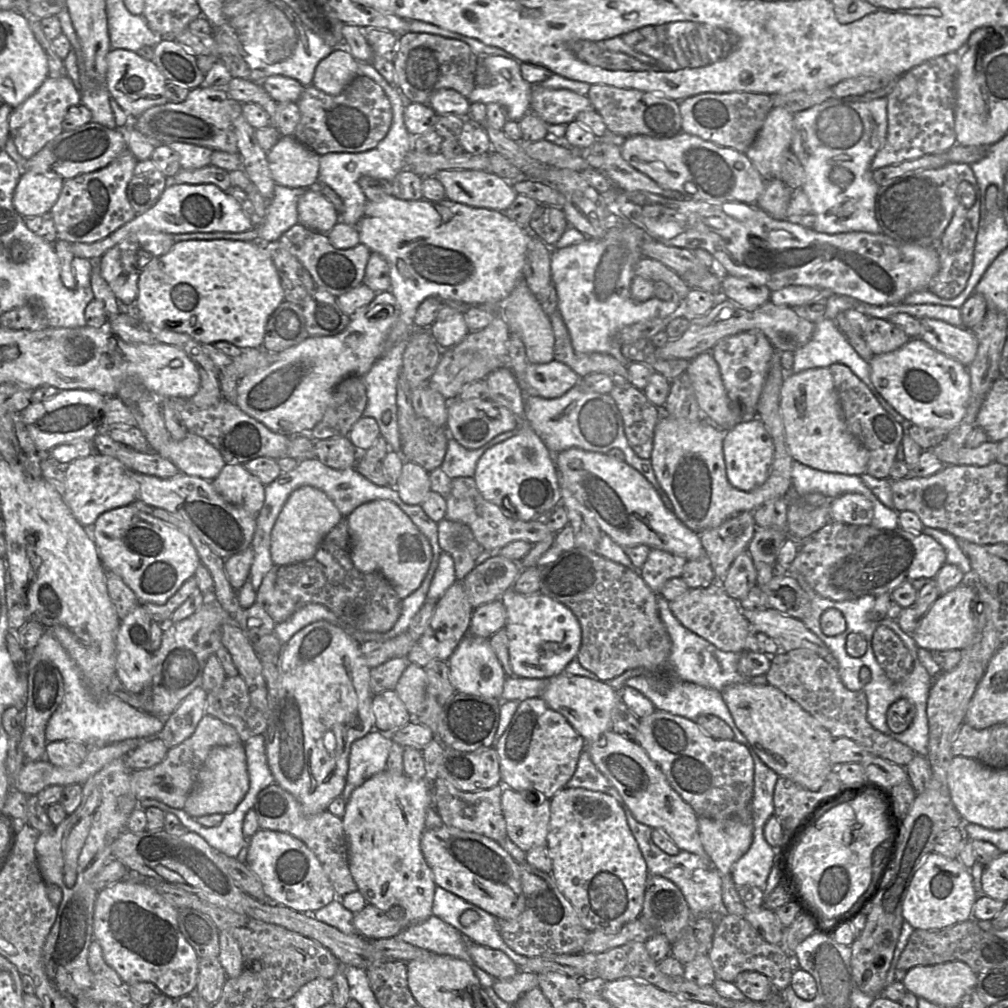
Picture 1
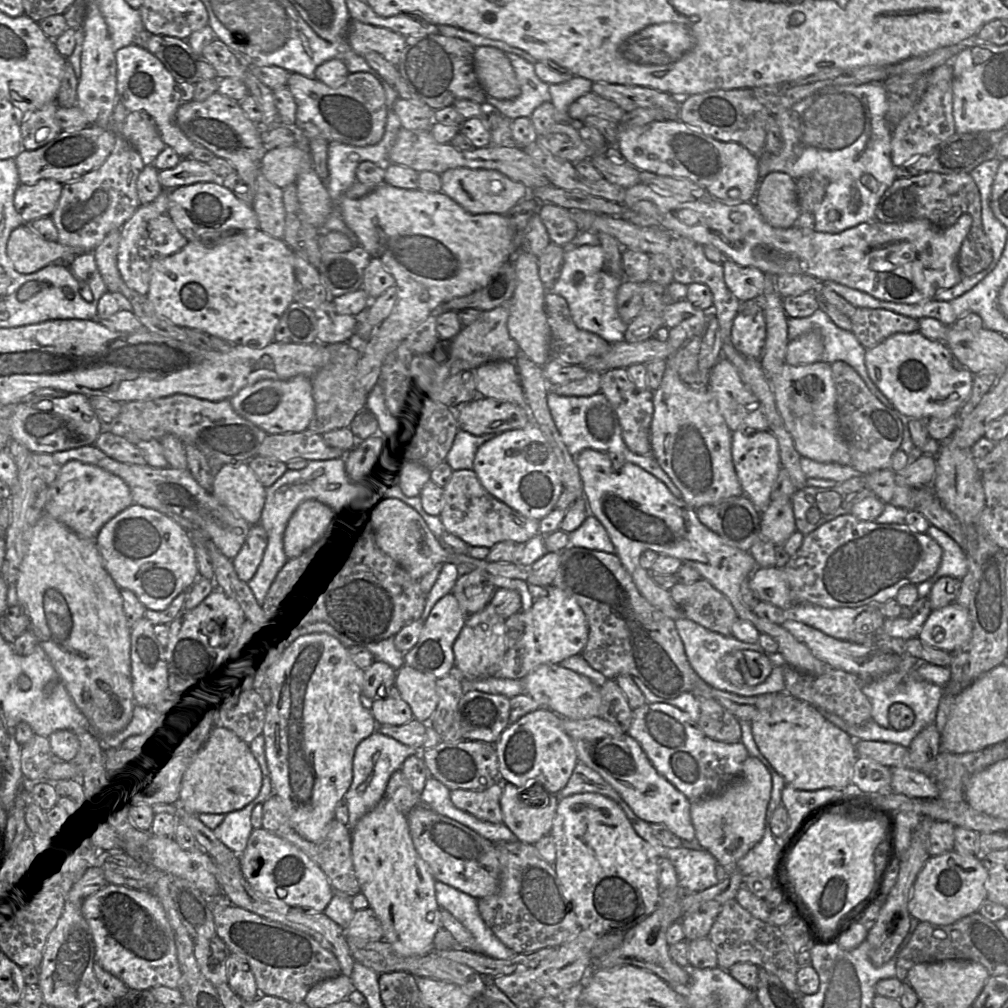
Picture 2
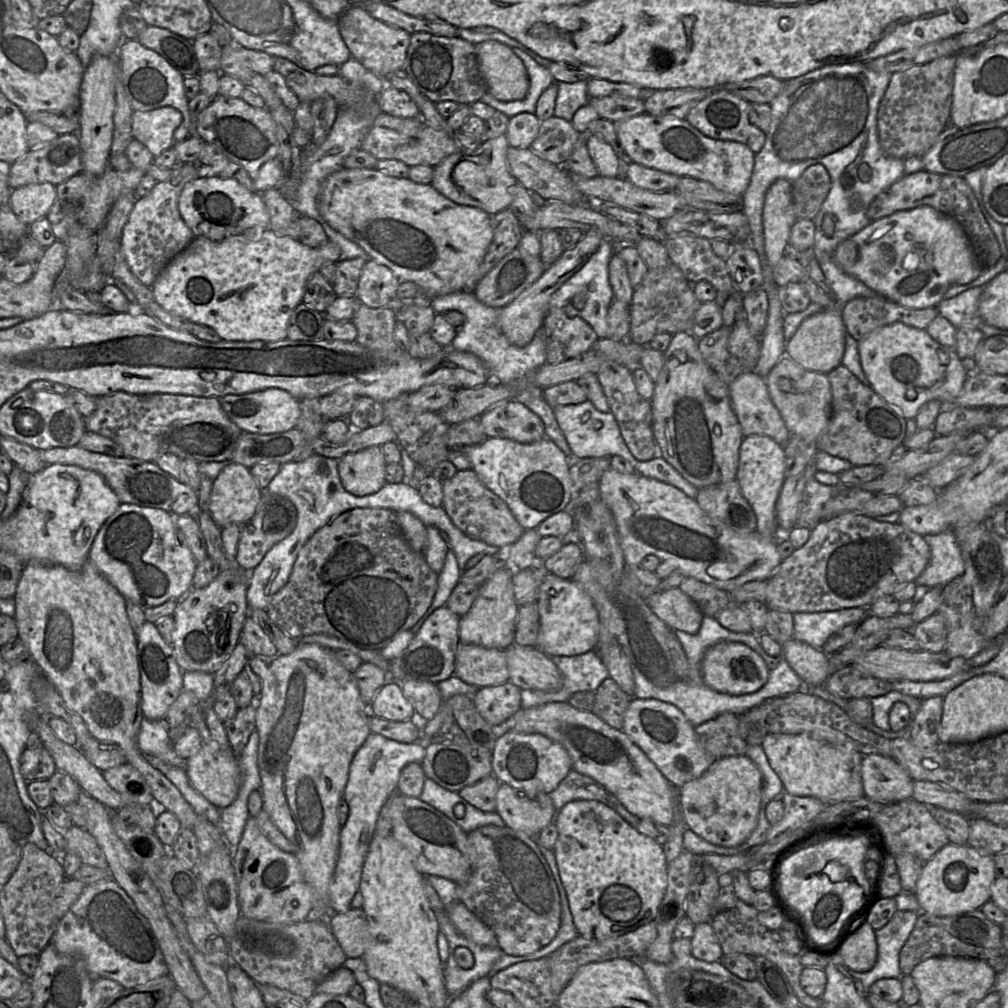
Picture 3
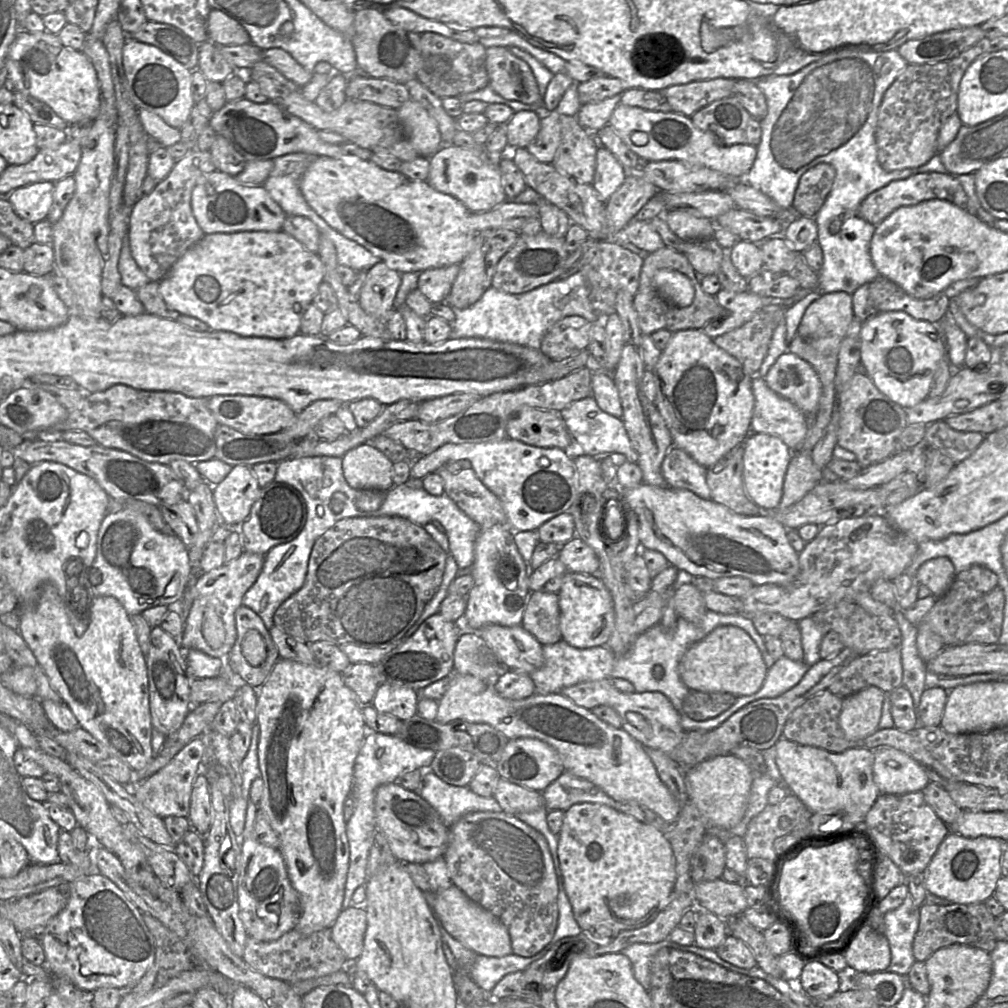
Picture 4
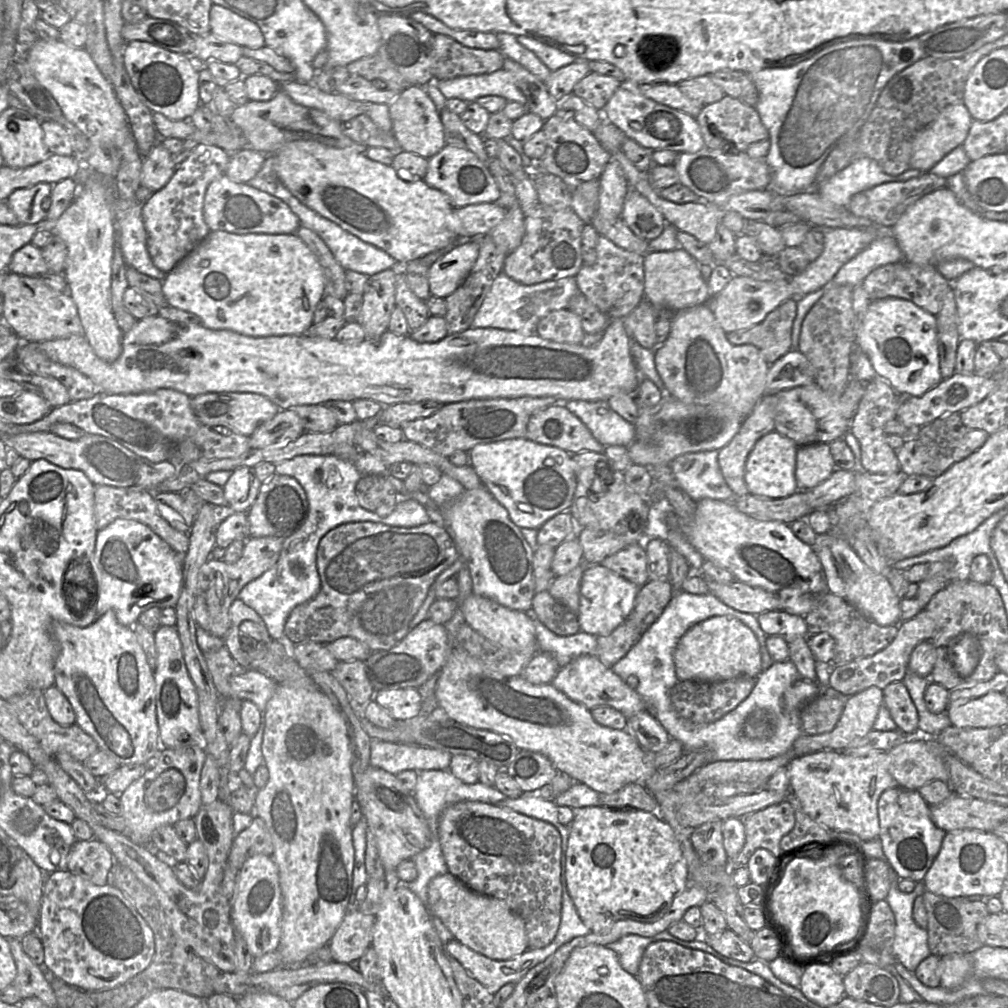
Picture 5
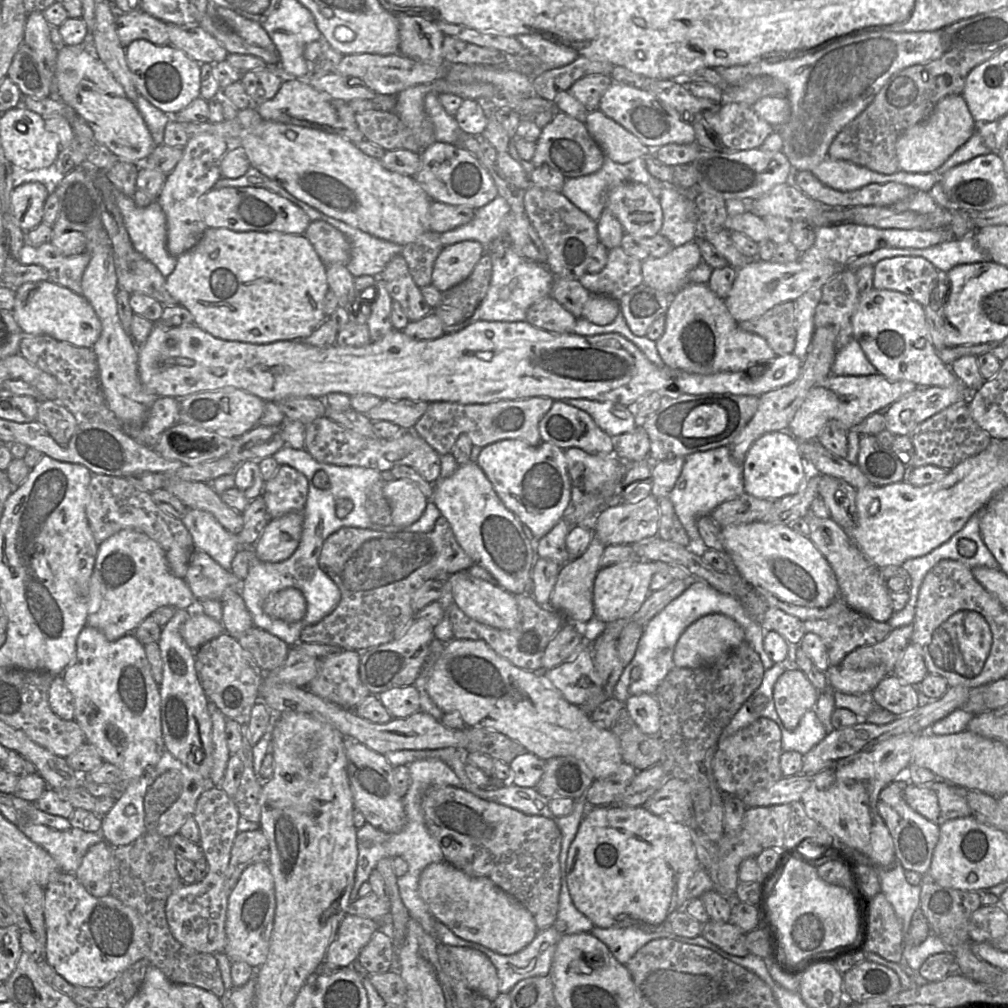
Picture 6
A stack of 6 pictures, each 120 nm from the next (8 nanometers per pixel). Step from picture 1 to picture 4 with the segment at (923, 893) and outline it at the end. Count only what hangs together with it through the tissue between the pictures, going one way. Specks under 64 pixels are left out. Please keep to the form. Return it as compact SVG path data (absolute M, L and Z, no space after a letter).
M950 832L924 871L926 890L954 904L984 903L993 896L997 881L1002 877L1000 860L1003 850L1004 842L997 838L966 838Z

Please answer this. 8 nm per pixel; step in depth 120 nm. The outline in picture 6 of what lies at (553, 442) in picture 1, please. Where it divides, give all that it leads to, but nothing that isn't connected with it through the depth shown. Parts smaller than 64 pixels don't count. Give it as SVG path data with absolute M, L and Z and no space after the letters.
M571 398L564 401L568 405L588 413L597 426L611 437L631 433L638 427L638 418L625 405L611 401L600 402L583 398Z

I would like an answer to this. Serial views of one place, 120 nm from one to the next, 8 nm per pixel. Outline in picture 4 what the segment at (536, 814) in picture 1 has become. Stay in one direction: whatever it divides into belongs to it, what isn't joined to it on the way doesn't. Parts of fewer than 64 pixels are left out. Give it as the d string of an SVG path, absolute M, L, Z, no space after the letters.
M503 778L498 782L494 798L503 811L511 815L532 812L544 806L542 792L527 789Z

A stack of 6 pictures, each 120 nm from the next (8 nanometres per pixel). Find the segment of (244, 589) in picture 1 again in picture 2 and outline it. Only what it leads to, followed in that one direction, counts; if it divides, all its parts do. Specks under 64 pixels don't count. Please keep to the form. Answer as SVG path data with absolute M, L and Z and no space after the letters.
M344 458L309 461L303 469L287 469L273 485L266 488L266 500L259 524L267 533L268 543L256 573L247 582L257 603L259 605L263 604L277 574L288 562L284 552L283 537L288 521L299 505L307 500L317 500L330 507L336 514L346 514L363 512L369 505L382 499L399 500L416 510L442 546L441 542L444 542L443 535L446 531L441 518L440 516L432 516L426 513L419 496L407 497L398 485L385 485L376 479L373 479L364 488L353 488L346 474Z

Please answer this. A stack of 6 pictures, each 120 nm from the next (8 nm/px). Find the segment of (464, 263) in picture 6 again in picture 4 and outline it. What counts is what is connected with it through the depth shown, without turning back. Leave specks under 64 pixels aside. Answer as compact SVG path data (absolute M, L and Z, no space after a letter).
M460 264L427 269L420 273L417 281L417 289L419 289L431 303L443 303L450 294L459 270Z

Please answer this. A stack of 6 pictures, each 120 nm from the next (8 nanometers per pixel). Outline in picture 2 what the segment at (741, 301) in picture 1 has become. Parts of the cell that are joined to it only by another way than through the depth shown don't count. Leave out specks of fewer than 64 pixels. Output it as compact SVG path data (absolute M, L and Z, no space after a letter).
M730 259L722 263L724 280L740 302L760 300L765 288L765 274L755 267L743 267Z

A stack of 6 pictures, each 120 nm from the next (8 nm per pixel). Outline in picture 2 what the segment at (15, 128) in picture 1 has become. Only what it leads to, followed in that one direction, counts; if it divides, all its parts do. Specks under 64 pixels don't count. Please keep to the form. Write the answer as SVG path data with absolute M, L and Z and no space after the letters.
M51 102L31 112L21 122L20 130L24 150L36 150L46 145L62 131L56 120L58 108L56 102Z

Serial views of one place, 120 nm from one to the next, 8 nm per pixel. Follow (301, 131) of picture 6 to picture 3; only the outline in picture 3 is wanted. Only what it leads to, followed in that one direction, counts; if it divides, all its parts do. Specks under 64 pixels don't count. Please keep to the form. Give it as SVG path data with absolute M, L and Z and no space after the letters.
M345 168L333 172L322 183L317 195L317 206L319 213L325 221L343 236L359 245L367 254L368 258L377 261L388 267L400 282L413 282L418 285L428 296L437 297L457 291L464 291L468 280L477 272L489 245L493 238L491 227L491 215L485 211L466 205L459 205L439 193L430 184L415 183L409 178L395 178L385 175L383 172L374 169Z

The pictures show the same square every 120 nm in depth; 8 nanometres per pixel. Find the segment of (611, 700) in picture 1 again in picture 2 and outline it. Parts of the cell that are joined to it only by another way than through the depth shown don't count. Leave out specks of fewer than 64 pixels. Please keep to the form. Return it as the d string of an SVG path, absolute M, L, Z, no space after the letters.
M541 664L522 679L526 694L562 718L580 720L599 716L600 687L582 674L558 664Z

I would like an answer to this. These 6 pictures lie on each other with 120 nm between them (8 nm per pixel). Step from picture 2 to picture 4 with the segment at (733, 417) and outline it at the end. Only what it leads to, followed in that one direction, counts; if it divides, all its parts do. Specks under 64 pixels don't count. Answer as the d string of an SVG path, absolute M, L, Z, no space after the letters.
M753 376L752 392L755 404L751 433L777 436L792 452L797 451L807 433L806 414L771 390L761 376Z

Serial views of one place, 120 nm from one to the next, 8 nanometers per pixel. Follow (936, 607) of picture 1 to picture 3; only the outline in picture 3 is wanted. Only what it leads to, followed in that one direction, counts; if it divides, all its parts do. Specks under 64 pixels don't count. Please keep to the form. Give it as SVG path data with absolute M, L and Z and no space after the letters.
M937 612L916 624L912 633L919 642L920 651L942 652L948 636L946 619Z

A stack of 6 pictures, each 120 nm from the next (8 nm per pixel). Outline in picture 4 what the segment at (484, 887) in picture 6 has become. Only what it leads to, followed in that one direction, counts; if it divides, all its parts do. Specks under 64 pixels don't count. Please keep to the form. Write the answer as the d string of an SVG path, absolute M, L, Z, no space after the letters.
M455 885L443 890L436 897L434 915L441 920L445 930L465 947L488 957L504 957L513 953L511 939L506 926L491 912L487 911L465 895Z

